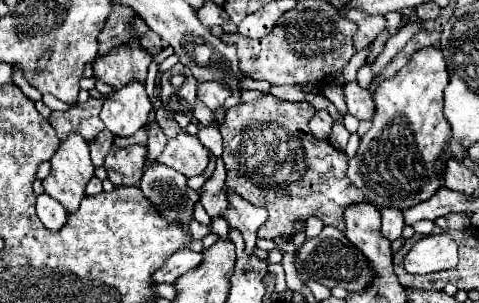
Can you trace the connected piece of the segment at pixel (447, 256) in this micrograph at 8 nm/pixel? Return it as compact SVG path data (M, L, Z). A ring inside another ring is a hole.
M449 234L421 238L403 260L409 274L433 274L457 266L457 244Z

